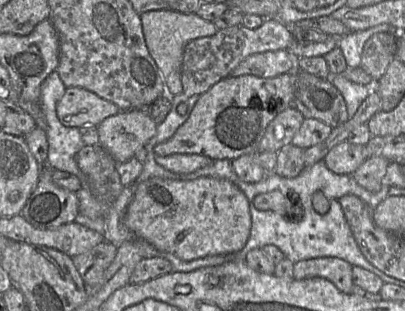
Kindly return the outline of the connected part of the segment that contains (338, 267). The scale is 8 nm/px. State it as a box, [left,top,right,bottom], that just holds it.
[293,257,354,294]

